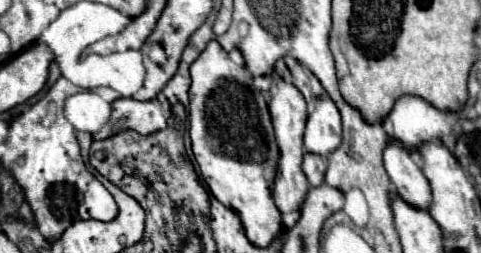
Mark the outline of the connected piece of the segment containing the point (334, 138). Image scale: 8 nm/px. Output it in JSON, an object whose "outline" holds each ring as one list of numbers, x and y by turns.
{"outline":[[323,92,317,102,315,110,309,112,305,124,305,150,327,156,341,144,341,114]]}

